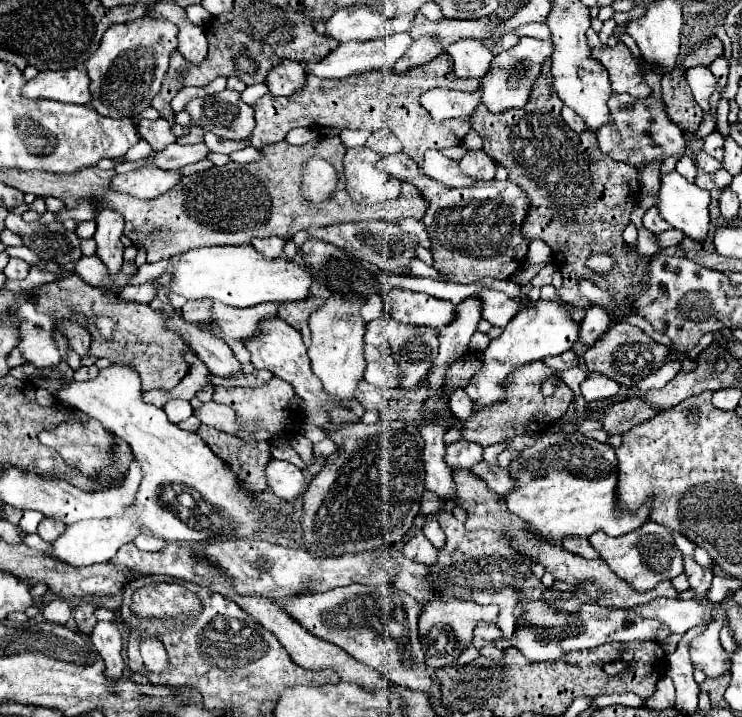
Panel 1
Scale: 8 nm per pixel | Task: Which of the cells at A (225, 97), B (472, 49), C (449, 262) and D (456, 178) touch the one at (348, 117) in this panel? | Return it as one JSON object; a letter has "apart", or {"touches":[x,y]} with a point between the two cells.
{"A":{"touches":[254,121]},"B":{"touches":[455,73]},"C":{"touches":[414,161]},"D":{"touches":[424,154]}}

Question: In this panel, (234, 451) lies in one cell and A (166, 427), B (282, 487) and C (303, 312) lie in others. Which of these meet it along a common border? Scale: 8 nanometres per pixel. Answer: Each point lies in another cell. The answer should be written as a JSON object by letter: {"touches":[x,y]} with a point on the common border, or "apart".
{"A":{"touches":[227,464]},"B":{"touches":[265,475]},"C":"apart"}

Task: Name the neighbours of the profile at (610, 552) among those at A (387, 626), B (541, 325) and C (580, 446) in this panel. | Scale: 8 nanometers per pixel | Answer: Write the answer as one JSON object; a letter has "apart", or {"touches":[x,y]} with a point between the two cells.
{"A":"apart","B":"apart","C":{"touches":[617,535]}}

